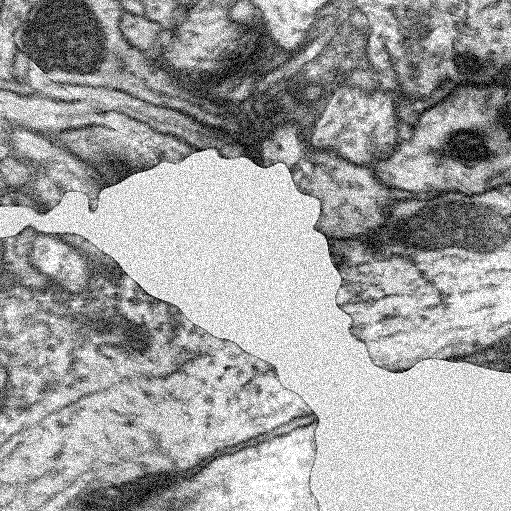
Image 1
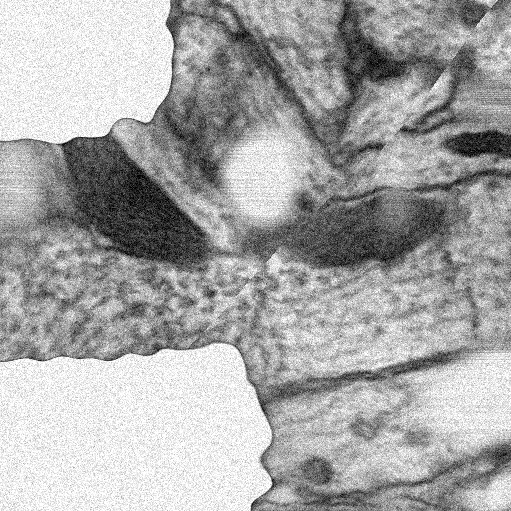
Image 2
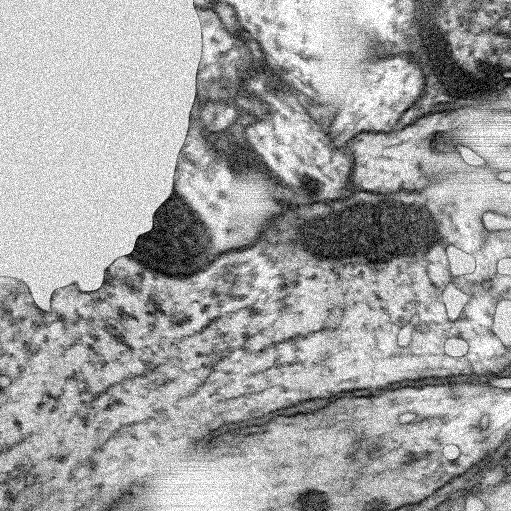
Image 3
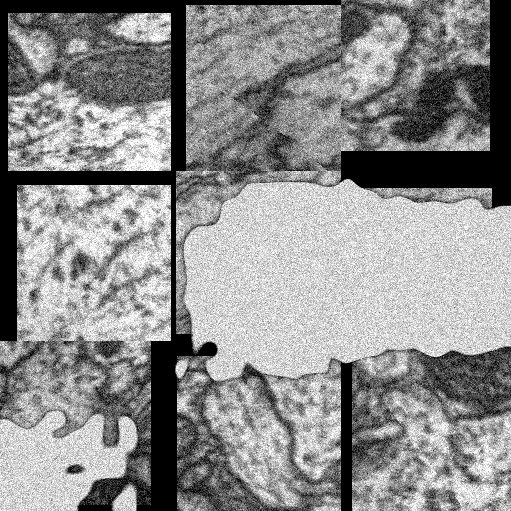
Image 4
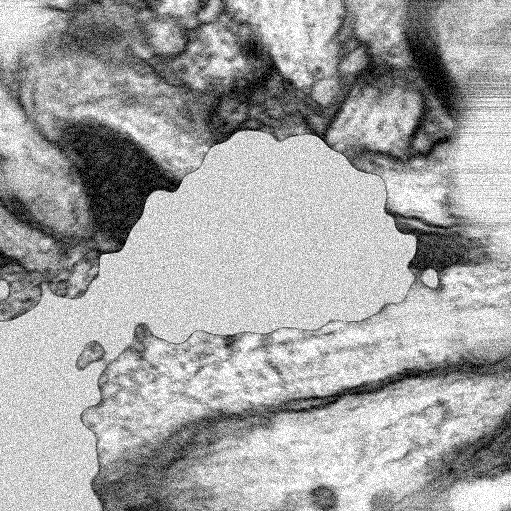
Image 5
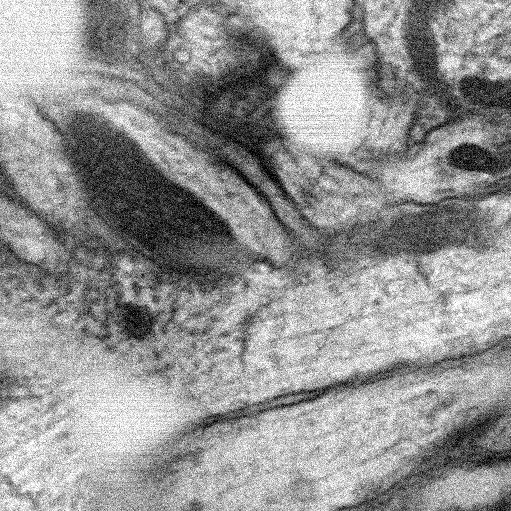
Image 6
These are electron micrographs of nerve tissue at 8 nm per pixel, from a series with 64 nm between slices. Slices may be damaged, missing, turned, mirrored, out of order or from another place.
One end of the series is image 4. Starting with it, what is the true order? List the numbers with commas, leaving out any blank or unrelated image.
4, 2, 3, 5, 6, 1

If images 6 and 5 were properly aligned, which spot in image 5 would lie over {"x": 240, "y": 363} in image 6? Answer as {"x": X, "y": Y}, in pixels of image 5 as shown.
{"x": 231, "y": 367}

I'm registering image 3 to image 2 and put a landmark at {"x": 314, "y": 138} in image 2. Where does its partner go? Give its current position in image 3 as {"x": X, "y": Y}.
{"x": 312, "y": 123}

